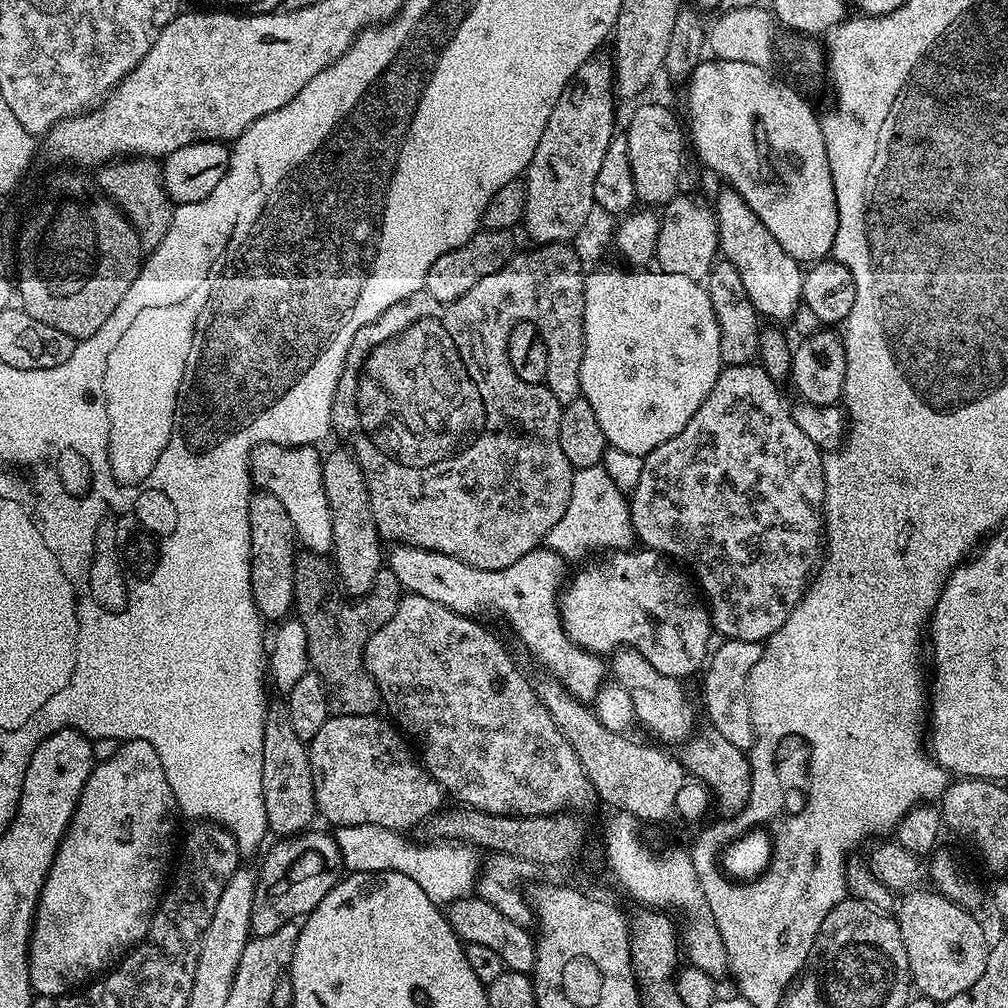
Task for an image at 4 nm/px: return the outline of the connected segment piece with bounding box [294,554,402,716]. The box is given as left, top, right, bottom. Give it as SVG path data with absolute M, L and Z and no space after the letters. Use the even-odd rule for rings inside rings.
M304 554L296 561L296 603L295 615L302 622L308 638L308 663L311 671L322 678L328 691L328 710L334 716L375 716L381 711L380 691L374 678L364 665L366 644L390 618L394 618L394 610L398 610L402 589L398 578L388 567L381 567L374 586L366 595L349 598L340 586L340 578L336 575L336 565L327 555Z

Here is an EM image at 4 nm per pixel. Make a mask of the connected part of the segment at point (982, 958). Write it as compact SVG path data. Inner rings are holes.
M936 890L924 891L903 893L895 905L894 919L902 930L902 946L906 946L906 958L915 991L925 1000L943 1002L970 990L970 986L974 986L974 982L982 978L982 970L986 970L990 939L988 940L983 926L972 917L973 913L969 909L941 896Z

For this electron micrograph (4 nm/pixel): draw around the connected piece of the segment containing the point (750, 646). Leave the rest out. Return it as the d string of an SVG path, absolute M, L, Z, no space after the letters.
M724 640L711 653L704 675L704 702L708 722L722 738L745 750L751 749L755 740L753 712L750 710L749 674L764 654L761 643Z

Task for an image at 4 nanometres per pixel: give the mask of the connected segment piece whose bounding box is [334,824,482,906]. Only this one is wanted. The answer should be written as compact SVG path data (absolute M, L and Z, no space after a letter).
M386 826L337 827L334 832L343 867L353 872L397 872L414 878L435 904L447 906L473 895L482 871L482 856L477 849L455 842L424 842L421 848L411 844L407 835L386 830Z

